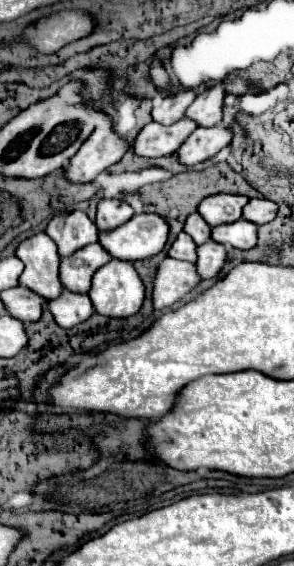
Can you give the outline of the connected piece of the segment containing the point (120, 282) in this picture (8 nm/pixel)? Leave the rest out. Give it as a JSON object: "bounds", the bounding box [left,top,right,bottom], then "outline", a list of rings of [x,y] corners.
{"bounds":[88,259,144,317],"outline":[[[110,259],[94,273],[88,297],[104,317],[130,317],[144,301],[144,285],[130,261]]]}

